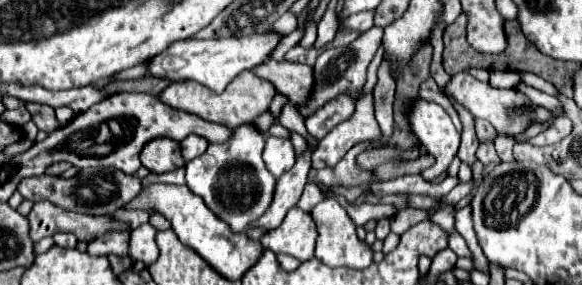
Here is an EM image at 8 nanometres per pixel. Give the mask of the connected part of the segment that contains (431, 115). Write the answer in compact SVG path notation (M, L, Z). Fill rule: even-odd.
M419 99L411 107L411 129L421 145L435 157L435 165L421 173L425 179L433 181L445 173L457 155L461 135L457 133L451 117L437 103Z

